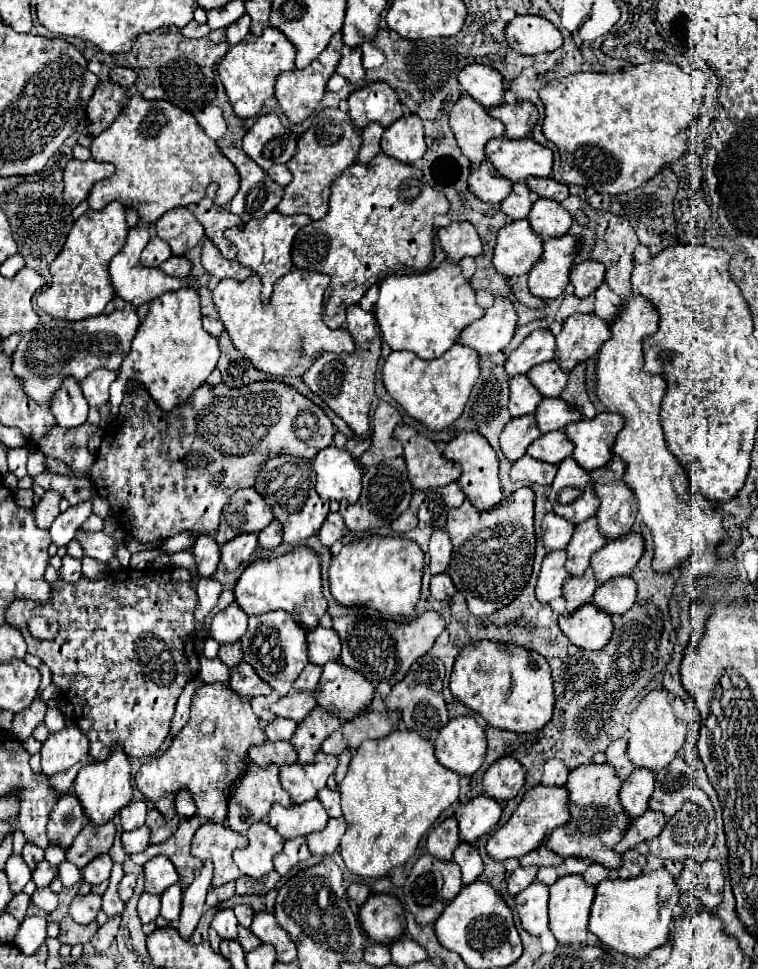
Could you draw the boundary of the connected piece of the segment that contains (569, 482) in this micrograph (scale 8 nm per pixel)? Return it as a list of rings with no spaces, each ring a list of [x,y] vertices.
[[[573,457],[559,463],[553,479],[549,501],[553,511],[571,523],[581,523],[597,513],[599,497],[591,485],[589,471],[585,471]]]

